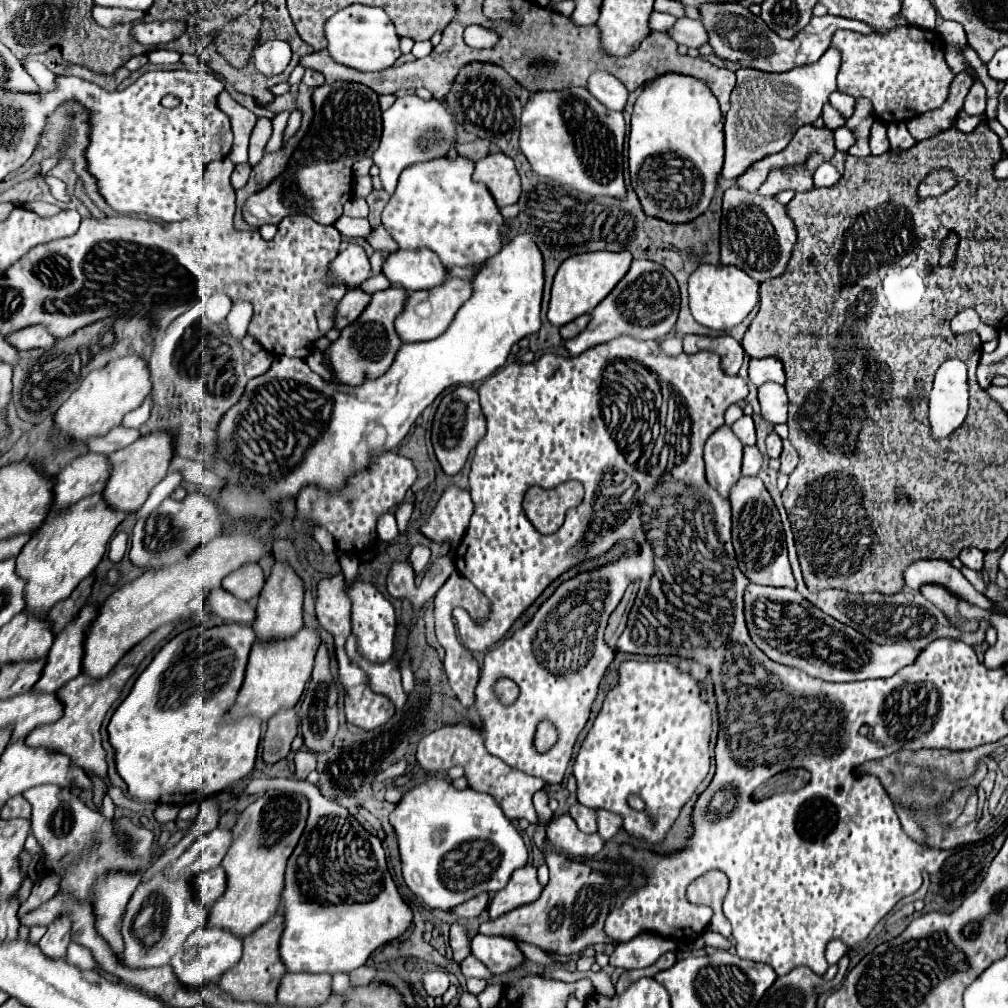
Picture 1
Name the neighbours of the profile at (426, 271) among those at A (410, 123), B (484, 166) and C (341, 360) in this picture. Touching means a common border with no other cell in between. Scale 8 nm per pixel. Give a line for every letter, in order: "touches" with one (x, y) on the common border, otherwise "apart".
A: apart
B: apart
C: touches (400, 287)

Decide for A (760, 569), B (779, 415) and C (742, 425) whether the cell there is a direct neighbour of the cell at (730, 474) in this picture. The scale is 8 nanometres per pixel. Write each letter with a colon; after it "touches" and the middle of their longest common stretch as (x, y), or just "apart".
A: touches (732, 487)
B: apart
C: touches (737, 436)

